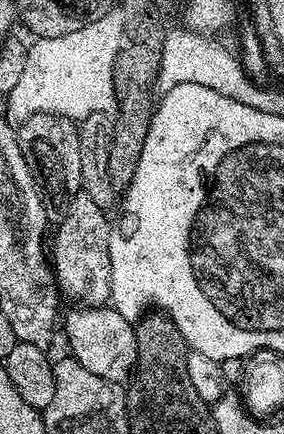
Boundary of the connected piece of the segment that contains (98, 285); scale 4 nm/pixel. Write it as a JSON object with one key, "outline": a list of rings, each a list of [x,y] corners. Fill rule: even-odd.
{"outline":[[[78,194],[69,204],[66,205],[64,221],[56,232],[56,241],[50,244],[50,260],[54,265],[54,278],[58,283],[61,293],[64,292],[70,299],[76,300],[77,305],[85,308],[98,308],[107,305],[112,298],[110,290],[110,250],[108,249],[108,237],[110,235],[110,220],[106,217],[105,209],[99,208],[89,196]]]}

